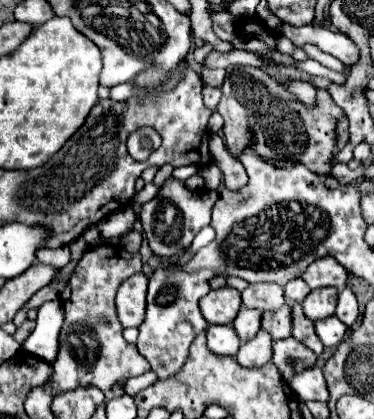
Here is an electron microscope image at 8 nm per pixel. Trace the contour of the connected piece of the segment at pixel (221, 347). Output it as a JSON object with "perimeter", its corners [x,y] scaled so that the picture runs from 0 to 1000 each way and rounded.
{"perimeter":[[[561,778],[551,802],[556,831],[583,850],[631,850],[642,831],[642,807],[631,802],[620,778]]]}

